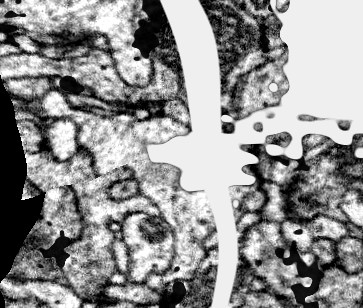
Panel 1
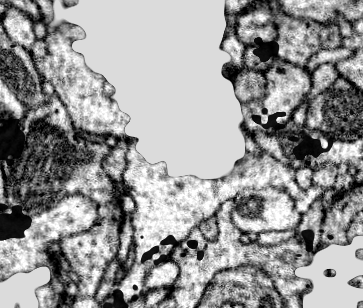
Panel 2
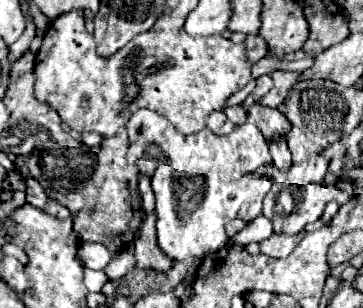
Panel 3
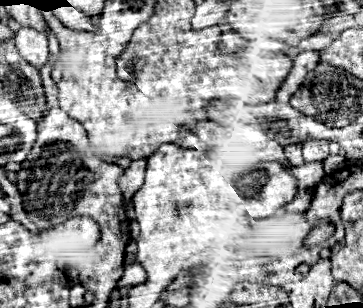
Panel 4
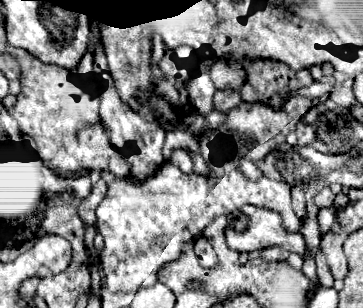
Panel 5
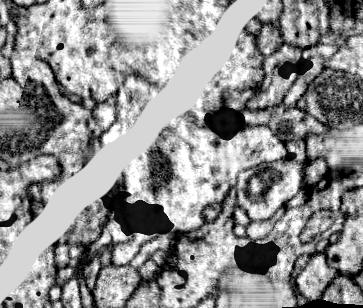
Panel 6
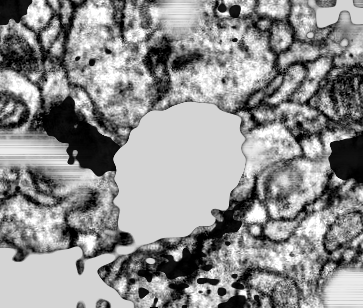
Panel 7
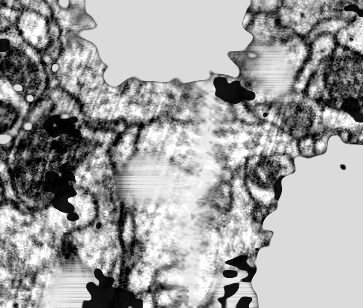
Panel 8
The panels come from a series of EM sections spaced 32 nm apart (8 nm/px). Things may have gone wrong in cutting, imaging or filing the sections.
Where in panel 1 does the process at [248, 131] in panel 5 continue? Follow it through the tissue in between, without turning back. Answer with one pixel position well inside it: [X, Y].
[291, 275]

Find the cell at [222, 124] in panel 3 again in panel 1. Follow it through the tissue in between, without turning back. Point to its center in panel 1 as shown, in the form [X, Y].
[253, 203]

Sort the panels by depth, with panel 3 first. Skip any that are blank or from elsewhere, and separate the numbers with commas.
3, 7, 6, 4, 8, 2, 1, 5

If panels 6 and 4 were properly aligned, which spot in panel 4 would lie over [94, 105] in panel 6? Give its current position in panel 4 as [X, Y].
[126, 165]

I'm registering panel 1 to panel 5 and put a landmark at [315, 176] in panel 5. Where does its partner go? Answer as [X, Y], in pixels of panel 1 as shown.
[196, 307]

